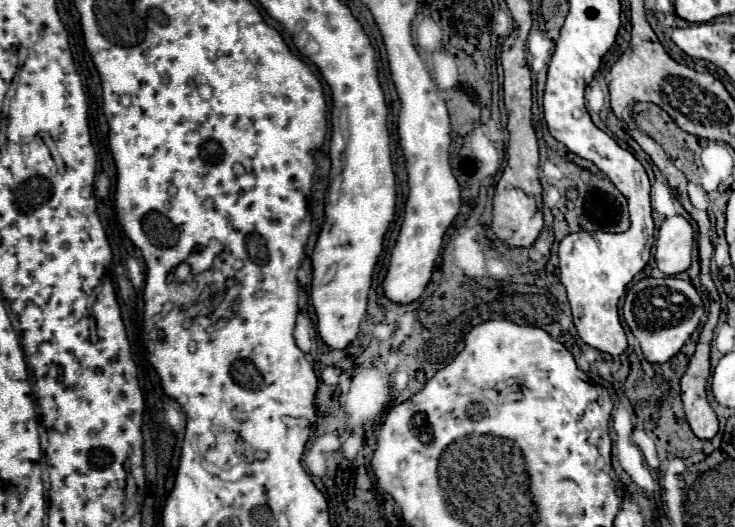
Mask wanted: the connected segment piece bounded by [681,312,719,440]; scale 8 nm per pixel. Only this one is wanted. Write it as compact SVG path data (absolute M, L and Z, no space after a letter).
M711 312L701 334L699 334L699 342L695 346L695 354L689 360L689 366L681 378L681 400L683 400L683 410L685 410L685 418L693 430L693 434L701 440L711 440L717 430L719 430L719 422L717 422L717 414L713 412L713 408L707 402L707 394L705 394L705 384L707 384L707 376L711 374L711 364L709 364L709 344L711 344L711 336L713 336L713 328L719 320L719 312Z

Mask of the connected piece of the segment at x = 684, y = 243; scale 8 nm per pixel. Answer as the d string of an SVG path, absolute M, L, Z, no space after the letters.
M683 216L665 218L655 242L655 264L667 274L675 276L691 266L693 228Z

